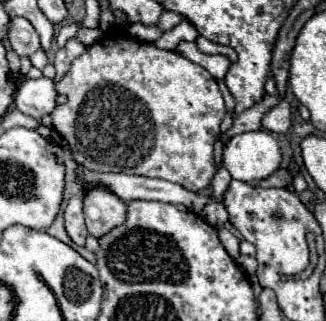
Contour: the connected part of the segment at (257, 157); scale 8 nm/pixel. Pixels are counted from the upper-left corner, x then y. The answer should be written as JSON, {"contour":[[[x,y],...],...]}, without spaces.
{"contour":[[[256,130],[232,136],[224,146],[222,162],[234,180],[258,182],[280,166],[282,154],[268,130]]]}

